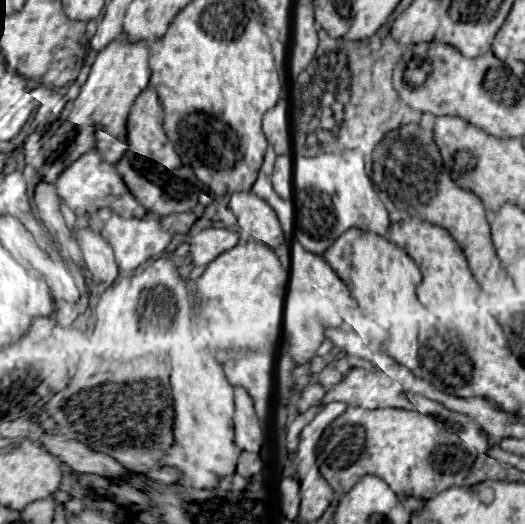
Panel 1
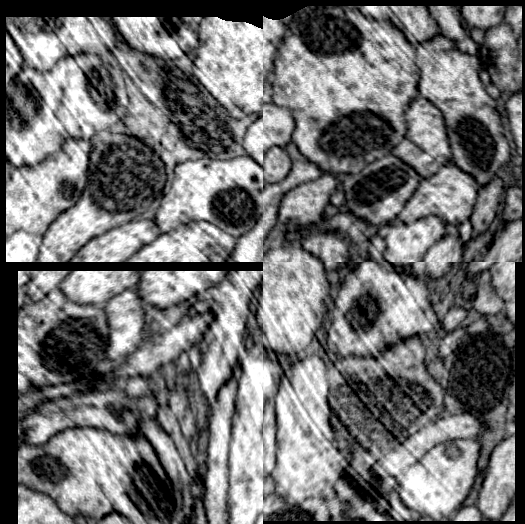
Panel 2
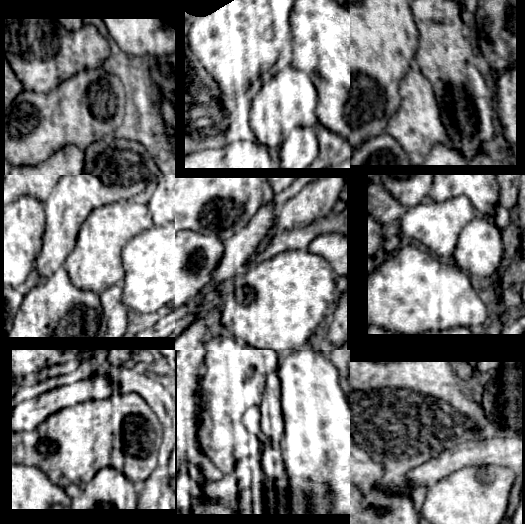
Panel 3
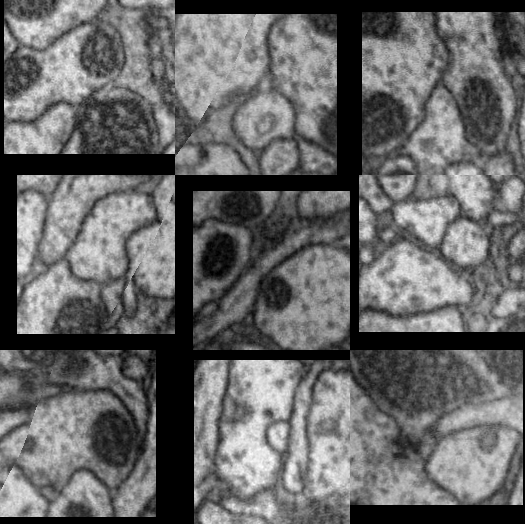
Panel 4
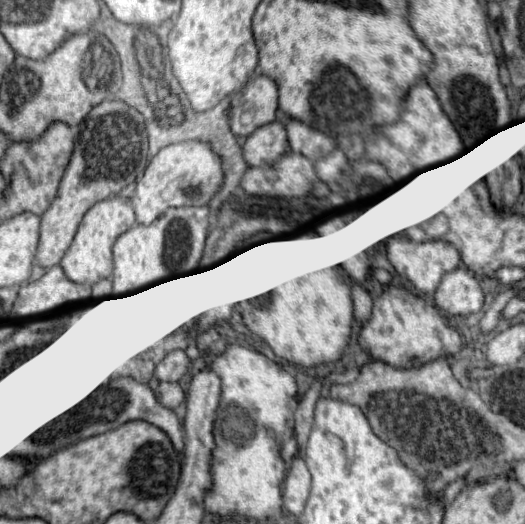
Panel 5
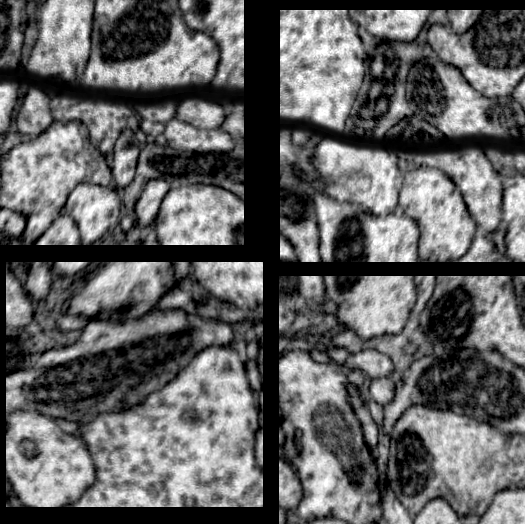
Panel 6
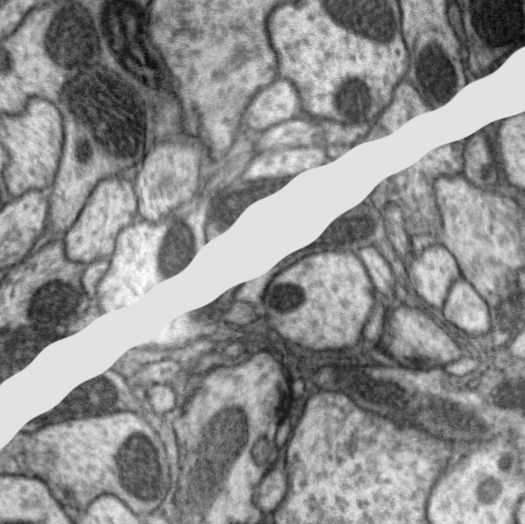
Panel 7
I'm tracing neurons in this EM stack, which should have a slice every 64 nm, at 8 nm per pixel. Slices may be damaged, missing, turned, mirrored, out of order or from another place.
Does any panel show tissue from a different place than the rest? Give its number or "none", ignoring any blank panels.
none

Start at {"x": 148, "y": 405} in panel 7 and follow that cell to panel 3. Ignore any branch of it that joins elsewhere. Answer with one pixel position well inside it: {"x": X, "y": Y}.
{"x": 160, "y": 367}

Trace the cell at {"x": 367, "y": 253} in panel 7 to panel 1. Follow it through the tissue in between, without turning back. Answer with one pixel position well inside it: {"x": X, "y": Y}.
{"x": 206, "y": 246}

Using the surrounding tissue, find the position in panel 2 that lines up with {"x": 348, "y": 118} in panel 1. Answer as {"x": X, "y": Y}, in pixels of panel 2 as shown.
{"x": 175, "y": 131}

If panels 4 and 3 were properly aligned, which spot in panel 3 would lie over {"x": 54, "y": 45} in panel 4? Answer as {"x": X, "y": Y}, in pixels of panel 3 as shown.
{"x": 58, "y": 87}

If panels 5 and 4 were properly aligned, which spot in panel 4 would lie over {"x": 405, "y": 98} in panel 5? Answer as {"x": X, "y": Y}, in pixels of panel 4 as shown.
{"x": 427, "y": 104}

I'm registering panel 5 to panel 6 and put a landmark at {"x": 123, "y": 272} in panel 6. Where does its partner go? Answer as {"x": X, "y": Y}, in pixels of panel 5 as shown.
{"x": 415, "y": 325}

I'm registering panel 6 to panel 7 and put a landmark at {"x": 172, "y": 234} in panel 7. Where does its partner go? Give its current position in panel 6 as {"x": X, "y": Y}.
{"x": 356, "y": 233}

